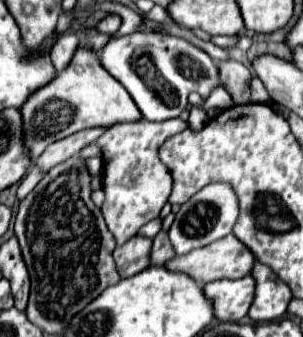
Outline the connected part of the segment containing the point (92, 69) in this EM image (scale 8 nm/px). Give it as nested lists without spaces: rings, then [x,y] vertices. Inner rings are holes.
[[[79,45],[69,65],[55,75],[55,81],[49,81],[31,93],[19,111],[23,115],[23,145],[27,147],[31,159],[37,159],[53,141],[69,137],[81,129],[111,127],[117,123],[141,119],[131,95],[103,69],[97,53],[87,45]]]

